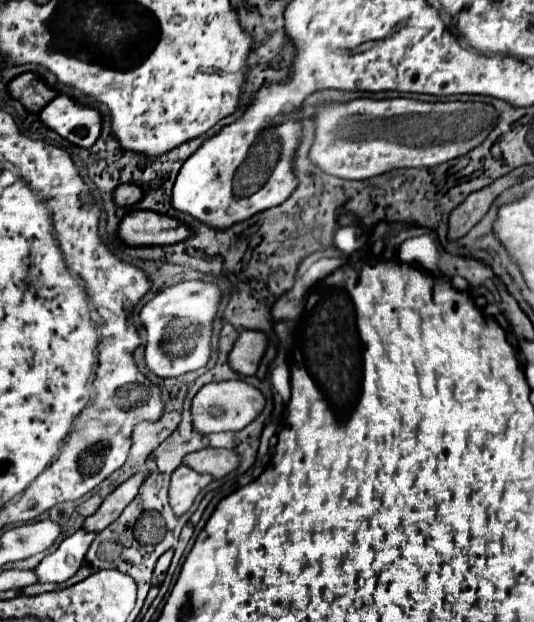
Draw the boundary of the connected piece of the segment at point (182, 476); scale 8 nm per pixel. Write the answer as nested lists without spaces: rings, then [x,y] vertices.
[[[184,464],[178,466],[172,472],[170,492],[168,492],[170,506],[172,506],[174,514],[180,516],[186,510],[190,510],[190,506],[196,500],[196,496],[200,494],[200,490],[206,488],[210,482],[212,482],[212,476],[210,474],[198,474],[198,472],[190,470]]]

